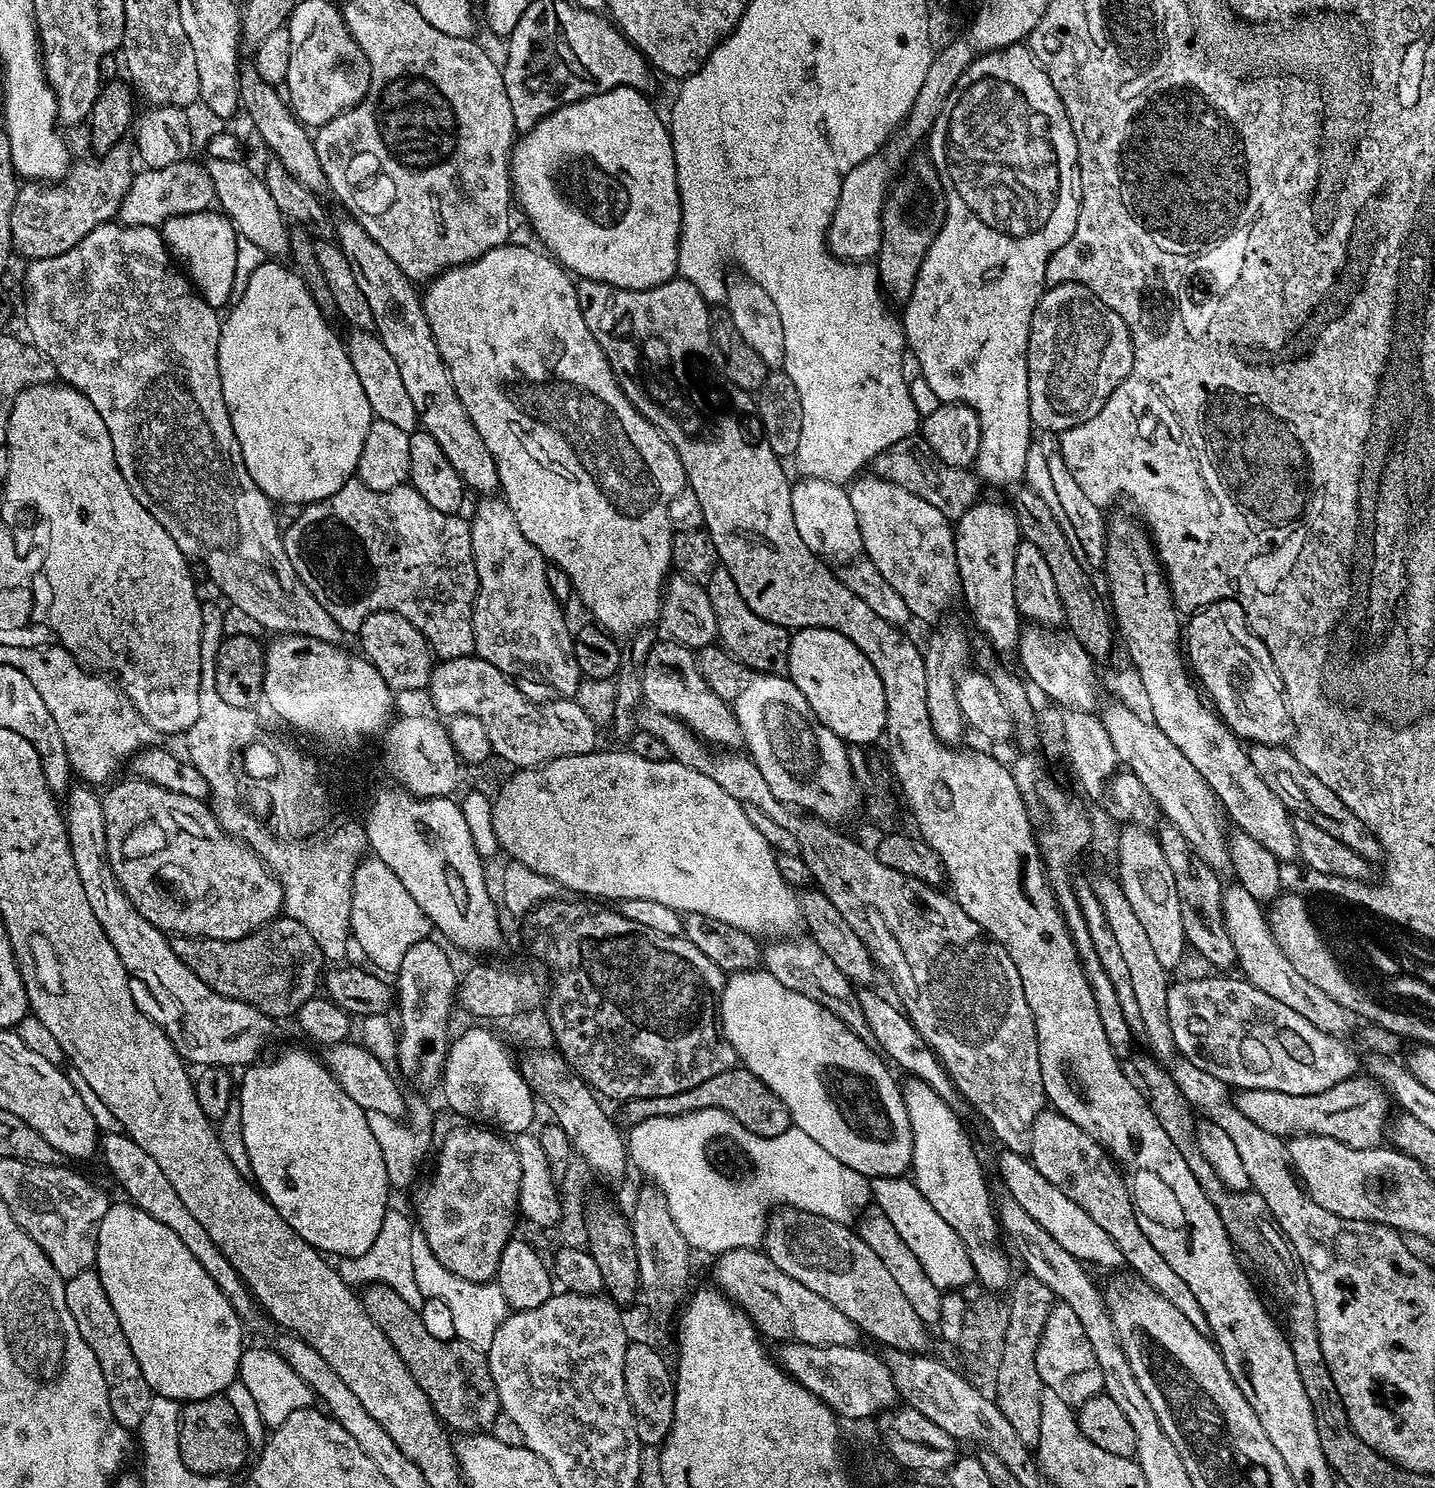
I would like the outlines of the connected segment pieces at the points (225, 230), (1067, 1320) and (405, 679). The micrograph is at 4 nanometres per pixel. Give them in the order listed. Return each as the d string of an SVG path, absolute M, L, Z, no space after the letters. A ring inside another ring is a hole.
M220 210L172 216L163 224L162 235L164 237L164 244L172 254L173 261L183 269L188 279L191 280L193 288L199 292L201 298L211 308L223 309L233 299L234 269L238 259L238 233L231 220Z
M1059 1302L1052 1305L1050 1318L1046 1318L1046 1330L1042 1330L1042 1342L1038 1342L1038 1374L1045 1388L1054 1390L1058 1398L1073 1406L1085 1404L1104 1391L1098 1358L1094 1358L1086 1330L1082 1330L1082 1322L1078 1322L1070 1306Z
M397 612L370 614L370 618L362 622L358 639L361 648L359 651L364 659L372 663L378 674L382 674L386 686L390 686L393 693L427 689L434 667L434 653L428 647L423 634L409 620L402 618L402 614Z

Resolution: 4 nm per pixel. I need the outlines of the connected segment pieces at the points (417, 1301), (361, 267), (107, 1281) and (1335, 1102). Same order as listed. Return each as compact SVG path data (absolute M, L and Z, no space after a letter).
M389 1207L386 1218L382 1218L382 1227L378 1230L378 1238L374 1238L374 1246L366 1250L366 1254L345 1256L339 1261L338 1271L342 1279L350 1286L375 1282L390 1286L394 1294L398 1294L406 1302L406 1306L419 1309L423 1306L425 1296L418 1290L416 1281L416 1258L414 1255L414 1224L408 1212L399 1212Z
M341 216L341 220L335 221L335 243L339 244L342 254L346 254L346 262L350 262L362 294L366 294L370 314L374 314L375 335L380 337L382 346L386 346L398 366L402 382L410 393L410 402L414 402L419 427L430 433L438 446L442 446L442 454L446 454L450 466L454 466L462 478L465 489L484 492L480 494L495 493L500 486L498 466L494 466L486 442L482 442L478 430L474 430L474 422L470 422L462 398L458 398L458 390L454 390L446 362L442 362L442 354L438 354L438 342L434 342L417 285L408 279L398 262L394 262L394 258L390 258L390 254L386 254L370 234L366 234L353 216Z
M123 1202L124 1204L109 1203L106 1214L100 1220L98 1226L98 1242L96 1243L96 1263L94 1270L102 1278L102 1290L106 1290L106 1298L110 1298L110 1306L114 1306L114 1314L118 1314L118 1326L122 1326L122 1334L126 1334L126 1342L130 1342L130 1350L134 1350L134 1358L138 1358L138 1366L142 1366L142 1374L146 1382L152 1387L153 1393L157 1396L165 1396L171 1400L187 1402L189 1400L201 1400L207 1396L219 1396L227 1393L228 1387L238 1378L240 1371L240 1359L246 1347L244 1341L245 1325L238 1318L234 1306L226 1302L226 1294L214 1286L214 1278L202 1270L198 1258L186 1250L186 1246L174 1234L174 1230L162 1226L158 1218L150 1218L146 1210L142 1210L137 1204Z
M1364 1074L1338 1082L1338 1086L1330 1086L1330 1090L1318 1094L1282 1094L1278 1090L1245 1088L1235 1093L1234 1099L1240 1111L1245 1112L1259 1128L1281 1138L1301 1134L1325 1136L1351 1148L1378 1148L1386 1140L1390 1096L1381 1085Z

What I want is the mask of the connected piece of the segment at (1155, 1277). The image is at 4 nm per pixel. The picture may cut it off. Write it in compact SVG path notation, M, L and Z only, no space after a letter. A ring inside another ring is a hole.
M1045 1110L1038 1114L1038 1118L1034 1118L1030 1159L1038 1174L1043 1174L1051 1184L1058 1186L1066 1198L1078 1202L1078 1206L1082 1206L1082 1210L1086 1210L1086 1214L1090 1214L1090 1218L1094 1218L1094 1222L1098 1222L1098 1226L1102 1226L1102 1230L1114 1238L1114 1246L1122 1250L1125 1265L1129 1269L1132 1267L1139 1279L1158 1290L1158 1294L1172 1300L1174 1306L1178 1306L1178 1310L1182 1310L1182 1314L1186 1314L1196 1328L1207 1329L1204 1311L1198 1304L1198 1298L1194 1298L1190 1286L1186 1286L1180 1275L1166 1263L1166 1258L1154 1250L1150 1238L1142 1234L1136 1207L1132 1205L1132 1195L1128 1192L1121 1169L1097 1140L1090 1138L1086 1130L1078 1130L1078 1126L1074 1126L1074 1122L1070 1122L1070 1118L1062 1113Z

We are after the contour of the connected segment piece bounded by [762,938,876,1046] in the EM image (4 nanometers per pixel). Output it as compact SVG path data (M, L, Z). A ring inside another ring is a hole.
M780 938L769 943L772 945L769 948L765 947L762 952L763 967L770 974L774 974L774 978L778 978L782 986L790 986L790 990L806 994L806 998L818 1002L823 1008L833 1012L846 1027L852 1029L869 1046L875 1045L876 1039L870 1026L866 1024L859 991L855 985L846 978L846 974L842 974L842 970L838 970L838 966L834 966L832 959L823 952L822 946L815 944L811 938L796 939Z

